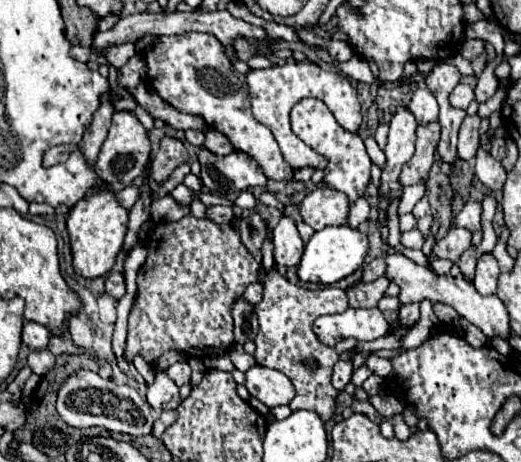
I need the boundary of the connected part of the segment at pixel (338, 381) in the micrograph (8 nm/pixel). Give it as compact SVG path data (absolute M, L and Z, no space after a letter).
M338 360L332 368L332 386L336 390L344 390L344 386L350 382L350 378L352 378L352 362Z

